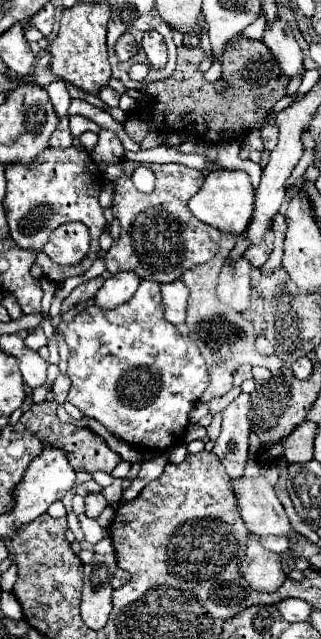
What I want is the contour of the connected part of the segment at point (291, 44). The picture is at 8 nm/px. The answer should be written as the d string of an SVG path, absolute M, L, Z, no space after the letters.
M276 18L272 24L266 24L264 32L264 44L272 50L278 64L282 66L282 72L288 78L294 78L302 70L302 50L300 44L294 38L292 26L284 18Z

